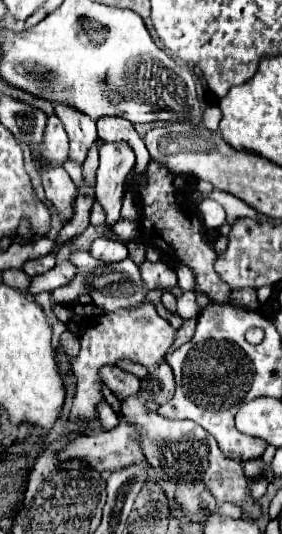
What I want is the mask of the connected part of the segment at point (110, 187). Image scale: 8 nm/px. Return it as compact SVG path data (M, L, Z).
M109 142L99 148L95 200L105 208L107 228L113 228L121 214L123 184L135 166L135 154L127 142Z

